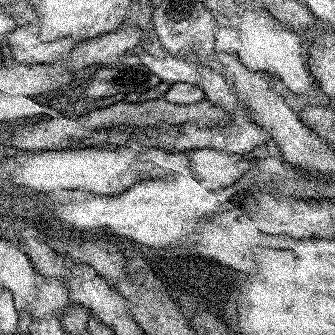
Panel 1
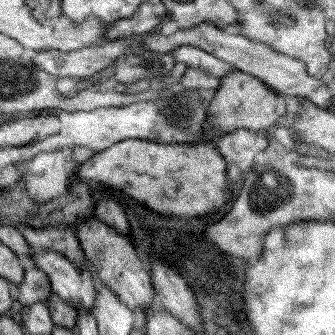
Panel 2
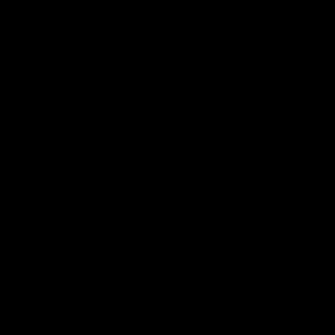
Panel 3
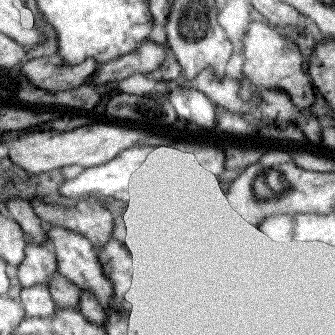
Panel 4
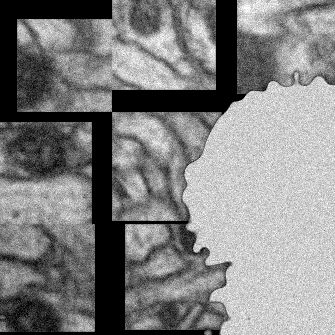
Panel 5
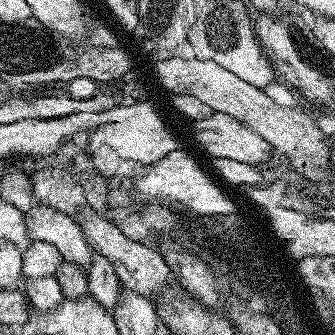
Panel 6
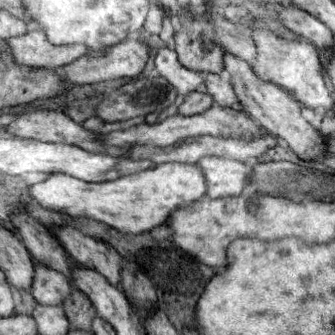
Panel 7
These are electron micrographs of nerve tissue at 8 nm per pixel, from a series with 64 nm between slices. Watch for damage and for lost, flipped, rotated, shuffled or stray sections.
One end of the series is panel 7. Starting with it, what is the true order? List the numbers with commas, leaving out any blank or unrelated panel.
7, 1, 4, 2, 5, 6

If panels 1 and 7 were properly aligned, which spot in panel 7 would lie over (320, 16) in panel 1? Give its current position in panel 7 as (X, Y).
(329, 24)

